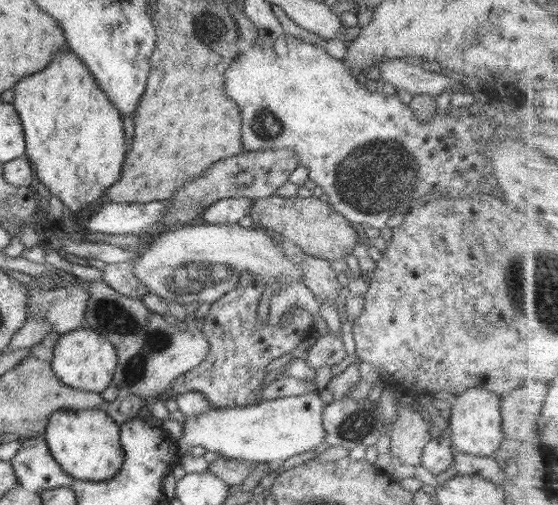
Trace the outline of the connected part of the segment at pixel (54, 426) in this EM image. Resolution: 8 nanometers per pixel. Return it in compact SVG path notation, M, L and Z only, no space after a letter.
M100 409L64 410L50 414L44 440L54 461L75 480L111 480L125 462L119 424Z

